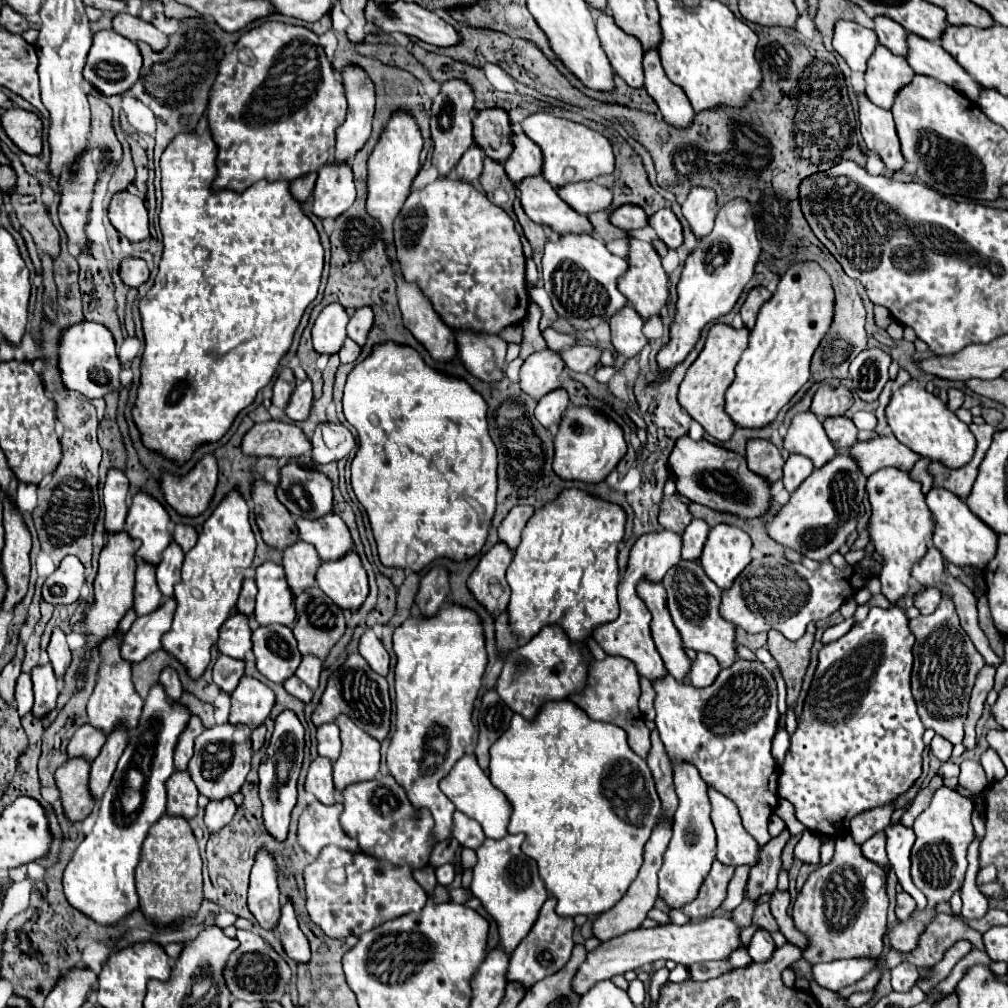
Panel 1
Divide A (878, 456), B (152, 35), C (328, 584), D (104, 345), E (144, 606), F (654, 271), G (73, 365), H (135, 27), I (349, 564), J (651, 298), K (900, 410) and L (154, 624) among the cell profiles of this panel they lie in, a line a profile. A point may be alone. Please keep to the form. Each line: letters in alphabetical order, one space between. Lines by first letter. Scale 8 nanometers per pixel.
A
B H
C I
D G
E
F J
K
L

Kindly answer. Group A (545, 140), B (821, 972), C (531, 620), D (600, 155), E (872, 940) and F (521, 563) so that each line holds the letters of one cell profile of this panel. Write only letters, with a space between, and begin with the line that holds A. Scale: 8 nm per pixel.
A D
B
C F
E

